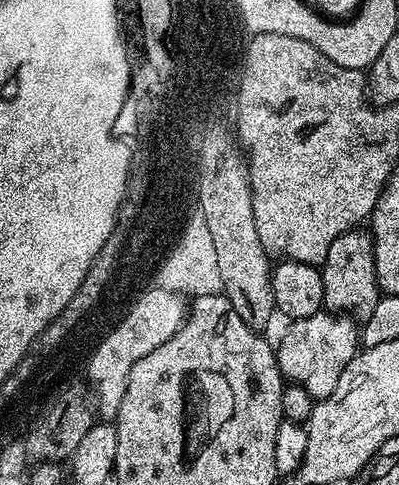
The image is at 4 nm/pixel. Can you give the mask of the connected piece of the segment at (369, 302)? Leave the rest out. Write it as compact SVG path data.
M355 229L336 237L328 248L328 257L320 265L324 297L322 306L327 311L341 313L364 321L372 317L380 298L376 257L374 256L374 236L366 229Z

